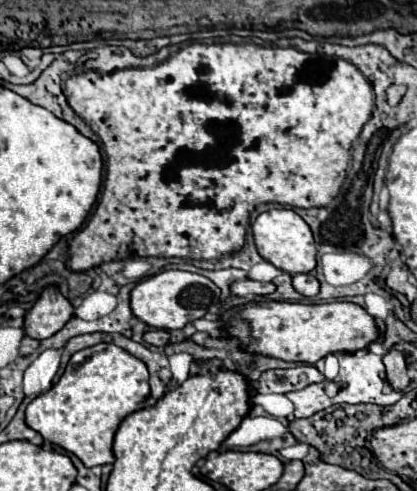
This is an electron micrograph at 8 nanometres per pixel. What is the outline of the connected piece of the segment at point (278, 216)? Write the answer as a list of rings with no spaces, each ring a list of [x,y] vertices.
[[[272,208],[262,212],[256,222],[252,224],[254,242],[258,248],[258,254],[272,262],[276,268],[288,274],[300,274],[310,272],[316,266],[316,244],[310,232],[310,226],[290,208]]]

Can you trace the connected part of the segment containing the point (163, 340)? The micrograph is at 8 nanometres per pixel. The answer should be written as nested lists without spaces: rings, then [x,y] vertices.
[[[150,330],[150,332],[144,334],[144,342],[150,344],[150,346],[154,346],[154,348],[166,346],[168,340],[170,340],[170,334],[166,330]]]

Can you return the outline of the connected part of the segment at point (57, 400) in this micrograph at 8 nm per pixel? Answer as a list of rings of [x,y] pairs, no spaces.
[[[102,342],[102,344],[84,348],[84,350],[78,350],[76,354],[72,354],[72,358],[70,358],[64,374],[60,376],[58,384],[28,404],[26,424],[32,430],[36,430],[44,440],[48,440],[48,442],[72,452],[74,456],[78,456],[84,466],[88,466],[88,468],[104,466],[104,464],[114,462],[112,440],[114,440],[114,434],[116,434],[120,422],[128,414],[142,410],[144,406],[140,406],[140,404],[146,402],[148,394],[150,394],[148,368],[144,366],[144,362],[140,362],[138,358],[128,354],[126,350],[120,350],[116,344],[104,344]]]

